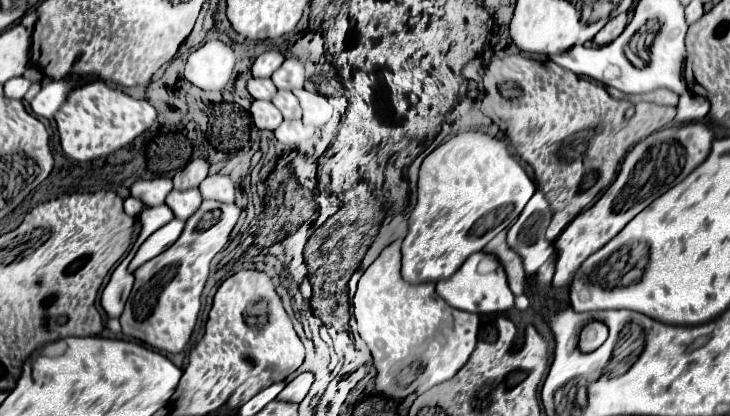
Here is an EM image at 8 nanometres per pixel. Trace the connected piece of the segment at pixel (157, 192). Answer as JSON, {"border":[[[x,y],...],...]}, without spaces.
{"border":[[[155,177],[155,179],[139,179],[135,181],[129,191],[131,197],[141,199],[145,205],[155,207],[155,205],[163,205],[167,193],[173,189],[173,183],[169,177]]]}

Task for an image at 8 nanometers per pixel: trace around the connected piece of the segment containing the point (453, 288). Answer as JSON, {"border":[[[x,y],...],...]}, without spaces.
{"border":[[[473,253],[461,269],[457,269],[449,279],[443,279],[437,283],[437,293],[455,309],[477,313],[477,315],[491,315],[491,313],[501,313],[509,311],[515,307],[515,295],[509,289],[507,283],[507,273],[501,267],[499,259],[493,253]]]}

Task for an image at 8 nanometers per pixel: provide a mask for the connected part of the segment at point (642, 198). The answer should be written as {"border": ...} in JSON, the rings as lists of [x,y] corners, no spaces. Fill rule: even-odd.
{"border":[[[701,123],[667,127],[639,141],[627,153],[613,185],[601,195],[601,199],[593,207],[579,213],[555,239],[557,259],[555,259],[553,287],[571,289],[579,265],[583,265],[583,261],[591,253],[607,245],[607,241],[611,241],[637,213],[641,213],[647,205],[651,205],[657,197],[661,197],[673,185],[683,181],[697,165],[701,165],[711,151],[711,141],[713,133]]]}

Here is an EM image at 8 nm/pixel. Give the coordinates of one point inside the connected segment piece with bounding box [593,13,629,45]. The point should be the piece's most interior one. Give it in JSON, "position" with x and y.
{"position":[614,28]}

